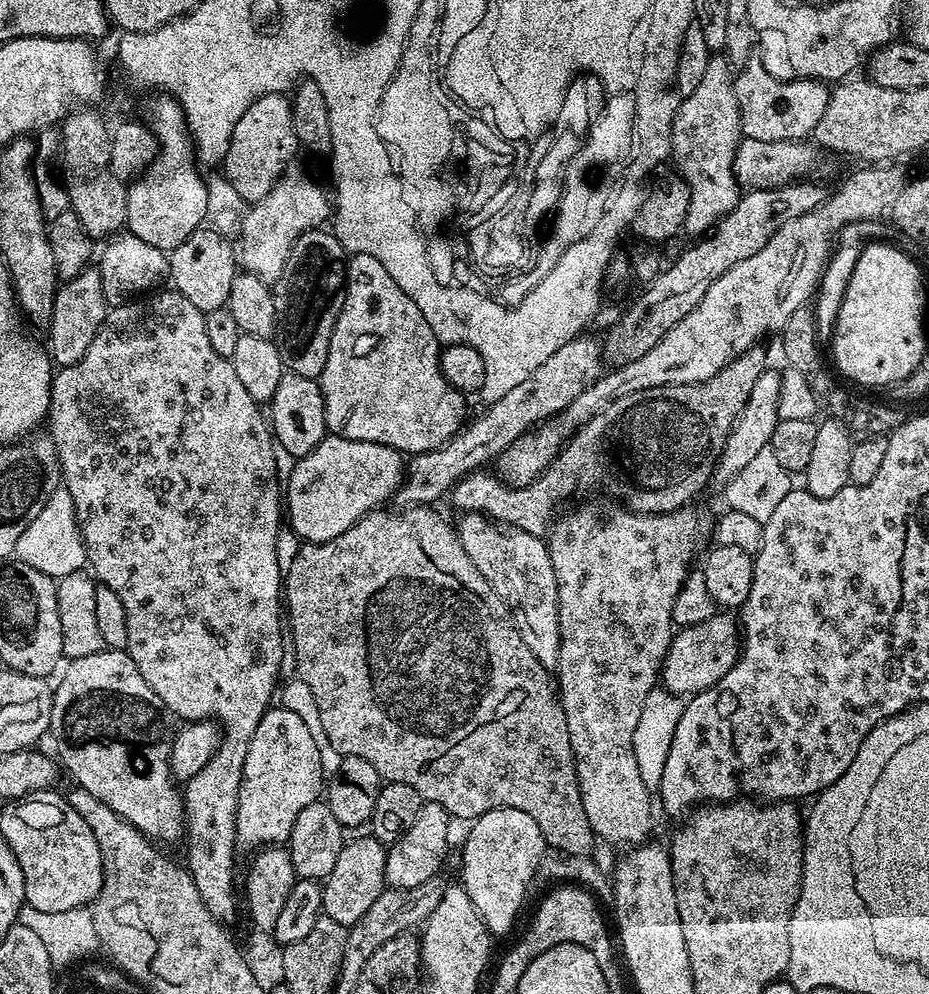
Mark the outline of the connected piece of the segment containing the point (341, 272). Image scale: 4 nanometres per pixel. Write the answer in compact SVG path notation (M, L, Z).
M323 227L302 233L286 258L282 274L271 285L276 315L274 337L287 371L316 380L326 366L330 334L342 310L346 283L346 253L335 231Z

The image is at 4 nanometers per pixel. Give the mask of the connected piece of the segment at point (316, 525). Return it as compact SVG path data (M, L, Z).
M325 435L322 442L318 442L318 446L314 446L314 450L310 450L310 454L299 457L294 472L290 476L290 480L286 485L286 524L300 537L301 541L310 544L321 544L322 542L330 542L334 538L338 538L338 534L344 534L350 526L354 526L362 517L370 511L379 509L383 500L393 499L394 494L399 493L401 484L404 483L406 475L406 464L402 459L401 453L388 444L379 444L378 442L362 442L361 440L351 440L350 438L342 438L341 436Z

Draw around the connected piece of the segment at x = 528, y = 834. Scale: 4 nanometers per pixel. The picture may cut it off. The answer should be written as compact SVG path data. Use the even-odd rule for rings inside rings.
M492 809L473 819L470 827L464 840L464 861L460 864L458 880L482 922L491 935L498 938L515 926L516 915L524 904L524 895L532 888L532 879L546 845L534 818L518 809Z

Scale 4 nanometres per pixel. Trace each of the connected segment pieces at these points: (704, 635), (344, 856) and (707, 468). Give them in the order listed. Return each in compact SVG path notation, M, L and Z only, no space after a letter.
M717 614L698 626L681 628L673 635L672 645L664 659L662 684L669 692L695 694L719 684L721 678L736 664L742 651L738 620L732 614Z
M370 834L349 839L334 862L334 870L322 882L323 915L334 918L334 922L350 926L378 902L378 898L386 890L384 871L386 870L386 844L375 840Z
M757 346L742 353L721 372L714 374L714 378L701 384L647 388L626 398L618 398L606 411L586 422L584 428L579 428L576 435L561 448L549 468L533 484L527 484L524 488L513 488L488 470L471 472L452 489L450 499L453 506L460 508L461 513L485 513L501 525L519 528L521 532L539 537L543 537L557 519L556 503L559 500L568 500L579 492L592 492L595 488L609 488L620 499L617 501L633 512L673 512L675 508L685 507L695 501L692 499L707 486L708 480L710 484L713 479L724 443L750 398L750 390L754 390L754 382L758 382L766 370L762 349Z

